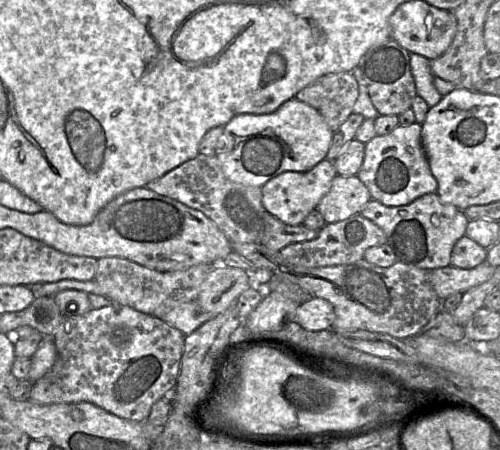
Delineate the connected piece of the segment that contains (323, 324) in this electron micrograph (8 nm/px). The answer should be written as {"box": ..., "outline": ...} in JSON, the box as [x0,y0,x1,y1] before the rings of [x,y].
{"box":[295,297,334,331],"outline":[[[309,297],[299,304],[295,313],[295,322],[309,331],[332,329],[334,321],[333,305],[319,297]]]}

